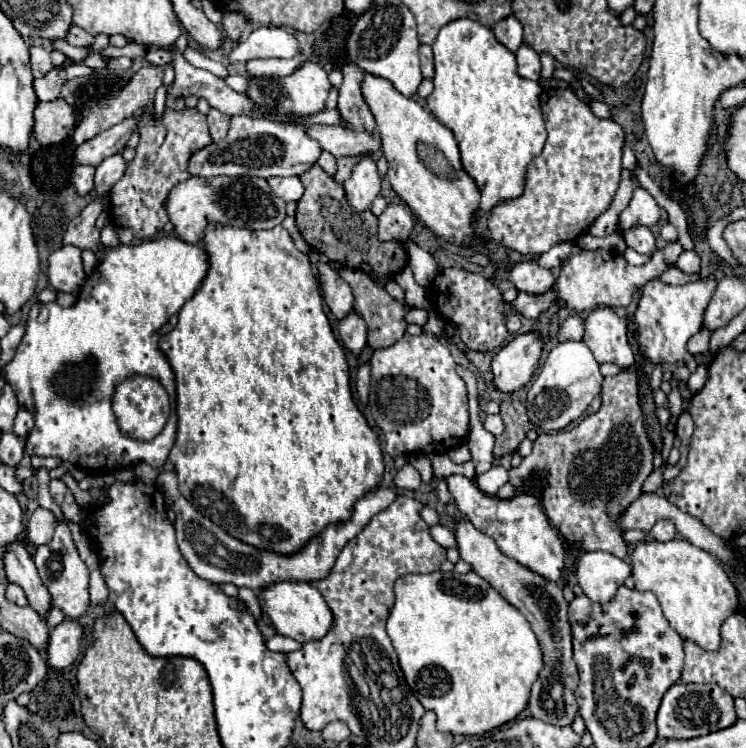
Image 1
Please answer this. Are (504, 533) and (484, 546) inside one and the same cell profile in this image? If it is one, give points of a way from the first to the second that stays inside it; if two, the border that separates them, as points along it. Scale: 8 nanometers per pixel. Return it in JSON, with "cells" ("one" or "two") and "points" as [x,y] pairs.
{"cells":"two","points":[[463,517],[468,517],[471,524],[477,530],[493,538],[495,544],[509,558],[513,558],[513,560],[516,560],[525,567]]}

